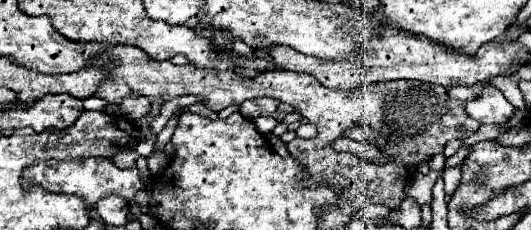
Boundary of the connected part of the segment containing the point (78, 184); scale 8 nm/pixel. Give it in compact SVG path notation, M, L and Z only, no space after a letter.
M87 158L87 160L49 160L49 162L39 162L33 164L25 170L25 188L31 184L41 184L49 192L63 192L63 194L77 194L81 196L87 206L95 206L101 198L117 194L125 198L127 202L133 202L133 196L141 190L141 180L139 180L139 170L129 168L129 170L119 170L111 160L105 158Z

